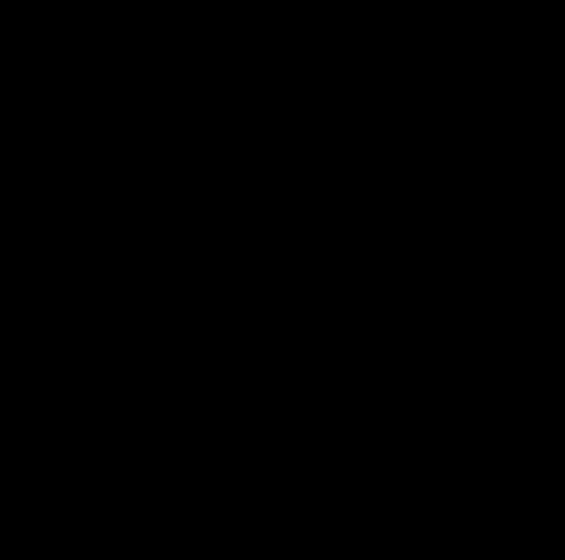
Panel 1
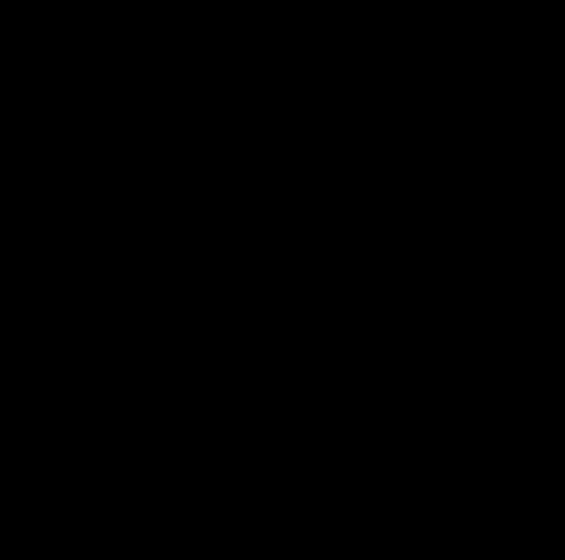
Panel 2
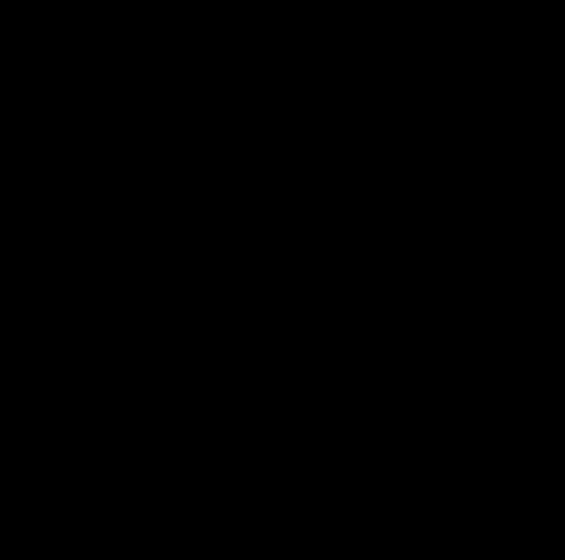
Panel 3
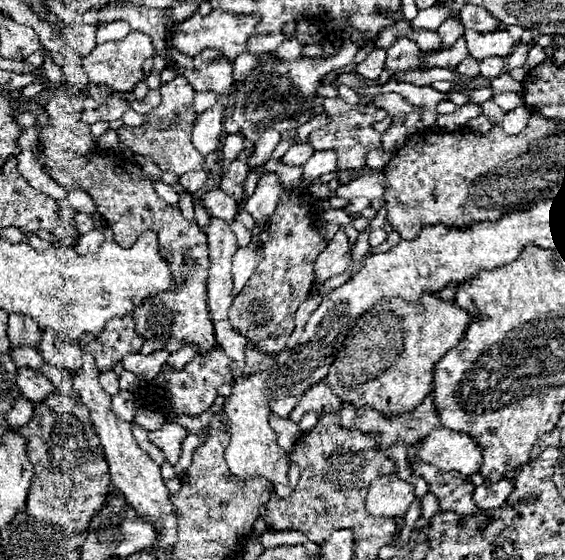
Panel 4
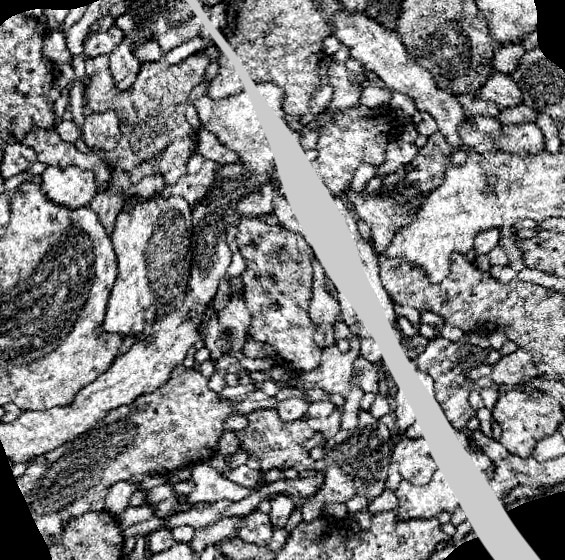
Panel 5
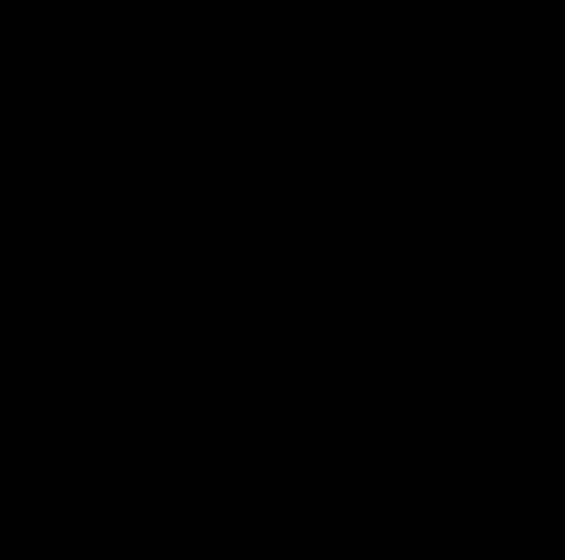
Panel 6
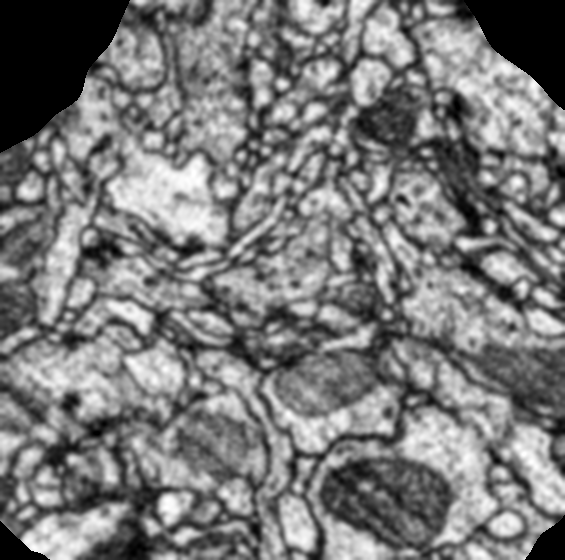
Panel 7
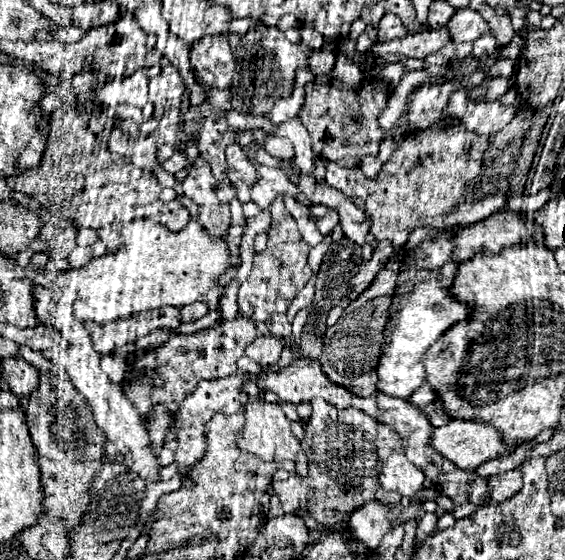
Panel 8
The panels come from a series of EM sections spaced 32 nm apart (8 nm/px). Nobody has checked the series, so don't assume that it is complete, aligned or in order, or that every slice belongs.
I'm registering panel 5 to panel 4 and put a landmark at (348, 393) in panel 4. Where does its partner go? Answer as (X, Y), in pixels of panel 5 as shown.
(169, 201)

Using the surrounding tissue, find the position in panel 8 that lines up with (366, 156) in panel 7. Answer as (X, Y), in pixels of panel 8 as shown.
(269, 123)

